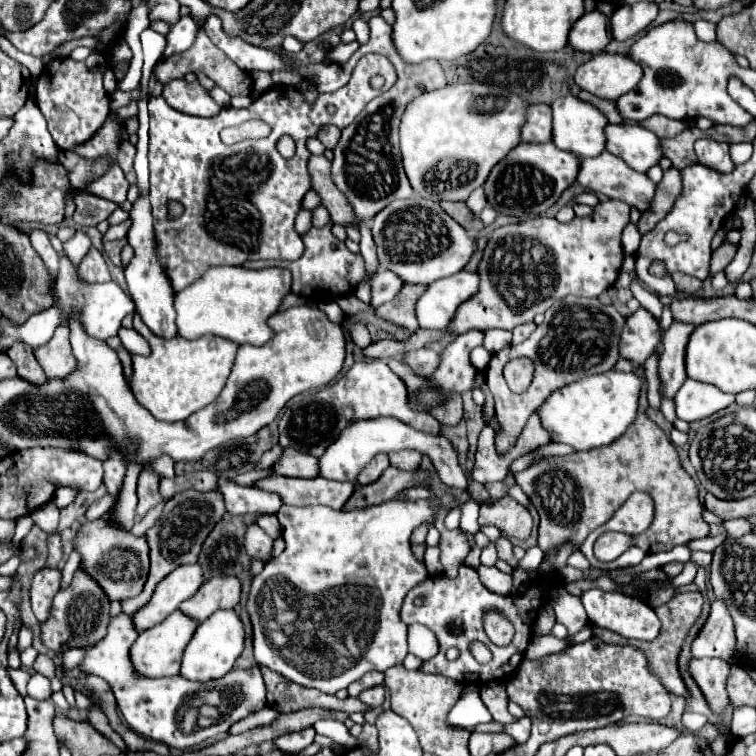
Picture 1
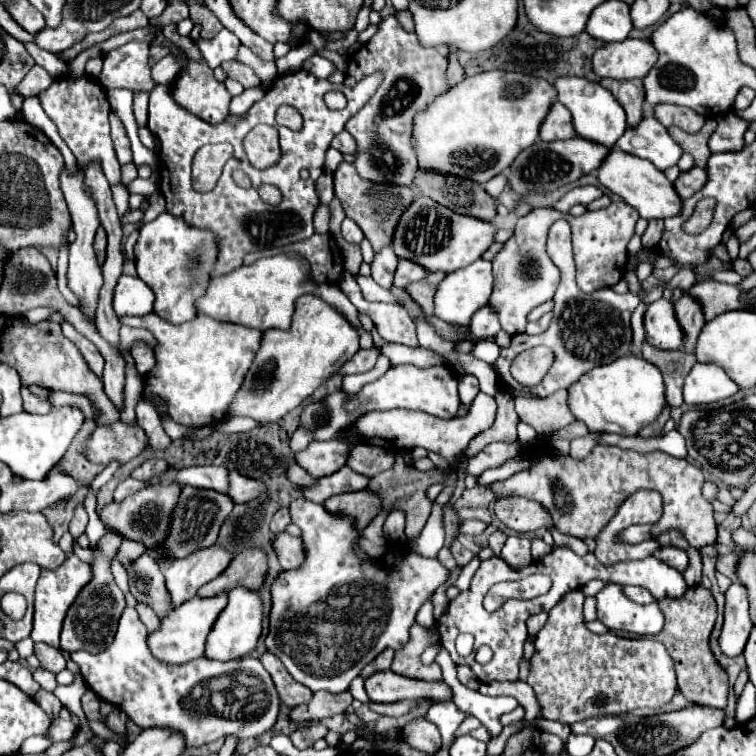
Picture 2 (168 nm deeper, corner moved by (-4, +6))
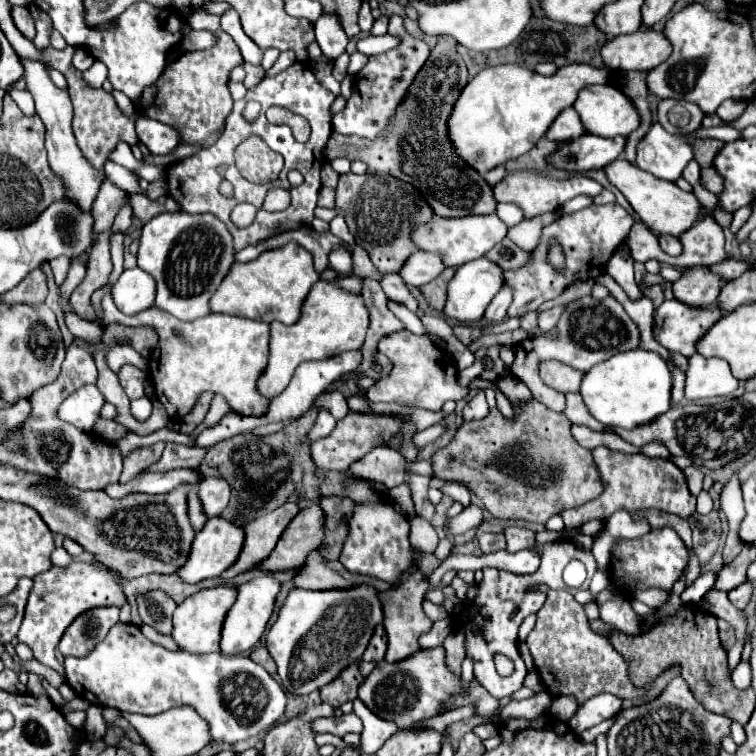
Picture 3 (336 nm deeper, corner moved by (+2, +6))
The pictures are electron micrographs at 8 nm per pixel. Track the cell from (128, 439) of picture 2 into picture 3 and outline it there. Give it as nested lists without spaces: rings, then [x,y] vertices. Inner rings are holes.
[[[148,398],[134,400],[134,402],[132,402],[132,416],[134,416],[138,422],[148,420],[150,414],[152,414],[152,402],[150,402]]]

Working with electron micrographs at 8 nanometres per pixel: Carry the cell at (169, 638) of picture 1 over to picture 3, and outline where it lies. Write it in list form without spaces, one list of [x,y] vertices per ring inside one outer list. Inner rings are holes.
[[[214,586],[214,588],[206,588],[206,590],[200,590],[196,594],[188,596],[174,610],[174,620],[172,620],[174,628],[172,628],[170,636],[176,642],[176,646],[182,652],[190,652],[190,654],[218,652],[222,622],[224,622],[228,608],[234,604],[234,600],[236,600],[236,590],[230,586]]]

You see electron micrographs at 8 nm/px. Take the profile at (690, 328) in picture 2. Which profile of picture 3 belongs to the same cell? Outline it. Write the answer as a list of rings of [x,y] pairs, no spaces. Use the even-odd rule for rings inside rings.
[[[694,266],[672,284],[672,292],[676,300],[692,308],[708,308],[708,304],[714,304],[720,294],[720,282],[720,276],[712,274],[704,266]]]

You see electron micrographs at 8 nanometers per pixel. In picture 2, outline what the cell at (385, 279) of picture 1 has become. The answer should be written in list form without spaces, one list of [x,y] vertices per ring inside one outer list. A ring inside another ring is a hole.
[[[400,260],[398,268],[396,268],[396,276],[394,276],[394,286],[398,288],[406,288],[410,282],[418,282],[422,278],[426,278],[428,270],[412,260]]]

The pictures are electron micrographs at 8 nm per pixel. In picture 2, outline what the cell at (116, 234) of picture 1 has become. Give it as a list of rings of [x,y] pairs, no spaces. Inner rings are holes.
[[[156,191],[149,197],[149,207],[144,211],[141,223],[152,221],[164,212],[166,212],[165,198],[159,191]]]

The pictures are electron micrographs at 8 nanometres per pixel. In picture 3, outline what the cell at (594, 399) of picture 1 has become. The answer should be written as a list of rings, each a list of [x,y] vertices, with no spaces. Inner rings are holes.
[[[636,348],[612,356],[612,360],[596,364],[596,368],[586,372],[580,384],[580,396],[598,422],[618,428],[636,428],[636,424],[648,424],[670,408],[670,388],[672,376],[666,362],[656,352]]]

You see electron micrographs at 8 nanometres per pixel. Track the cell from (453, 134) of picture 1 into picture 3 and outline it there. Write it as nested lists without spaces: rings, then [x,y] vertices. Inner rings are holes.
[[[518,64],[488,66],[468,80],[460,92],[452,116],[448,116],[448,138],[456,154],[484,176],[492,168],[528,152],[544,136],[560,110],[572,106],[580,88],[586,84],[606,84],[610,78],[608,68],[588,64],[564,66],[554,76],[540,76]]]

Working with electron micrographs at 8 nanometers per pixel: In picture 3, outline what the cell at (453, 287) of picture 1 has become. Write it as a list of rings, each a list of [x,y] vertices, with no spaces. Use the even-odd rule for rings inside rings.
[[[476,258],[468,264],[462,264],[456,274],[452,276],[452,280],[448,282],[448,292],[446,292],[446,306],[442,310],[442,314],[446,318],[458,320],[458,322],[474,322],[480,320],[486,306],[490,304],[490,300],[498,294],[498,290],[502,288],[502,270],[486,260],[486,258]]]

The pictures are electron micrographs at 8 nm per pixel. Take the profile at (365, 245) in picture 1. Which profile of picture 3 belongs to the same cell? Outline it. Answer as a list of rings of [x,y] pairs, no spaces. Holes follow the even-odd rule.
[[[384,274],[382,280],[380,280],[380,286],[384,290],[384,294],[390,298],[390,300],[400,300],[402,304],[406,306],[418,306],[416,298],[408,292],[406,284],[402,282],[402,278],[398,274]]]

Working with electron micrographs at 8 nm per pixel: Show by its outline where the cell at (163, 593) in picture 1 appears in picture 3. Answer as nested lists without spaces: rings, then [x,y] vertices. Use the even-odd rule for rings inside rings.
[[[210,518],[206,522],[206,526],[202,528],[202,532],[196,534],[194,542],[192,542],[192,552],[188,554],[188,560],[184,564],[184,568],[180,568],[176,574],[188,582],[188,584],[198,584],[206,578],[214,578],[220,576],[228,566],[234,564],[234,560],[238,558],[240,550],[242,550],[242,542],[244,542],[244,530],[230,524],[224,518]]]

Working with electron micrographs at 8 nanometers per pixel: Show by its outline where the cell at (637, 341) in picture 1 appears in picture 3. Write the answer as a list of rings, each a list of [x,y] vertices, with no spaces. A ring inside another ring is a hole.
[[[666,300],[656,308],[656,340],[670,352],[690,358],[698,338],[720,318],[716,302],[712,308],[688,308],[678,300]]]

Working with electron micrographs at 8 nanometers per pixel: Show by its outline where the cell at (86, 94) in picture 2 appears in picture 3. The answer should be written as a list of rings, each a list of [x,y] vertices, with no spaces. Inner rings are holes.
[[[108,160],[106,166],[104,166],[104,170],[106,170],[106,180],[108,182],[116,184],[118,188],[124,188],[126,192],[140,192],[136,176],[130,170],[126,170],[124,166],[114,164],[112,160]]]

